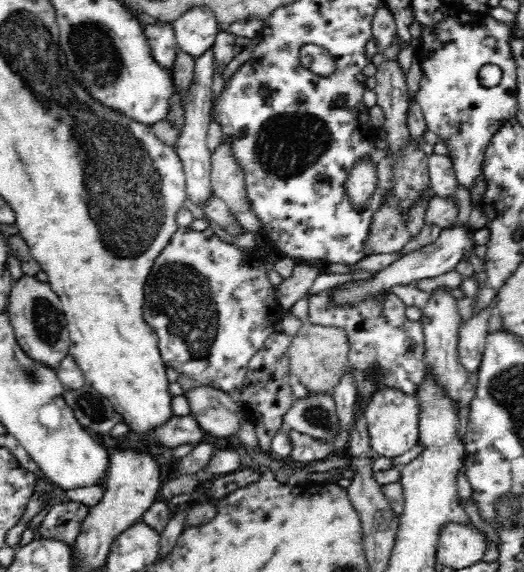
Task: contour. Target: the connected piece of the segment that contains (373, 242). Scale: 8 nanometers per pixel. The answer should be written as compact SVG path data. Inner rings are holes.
M388 201L378 207L371 216L372 228L364 249L366 255L398 252L412 239L396 204L398 201Z

